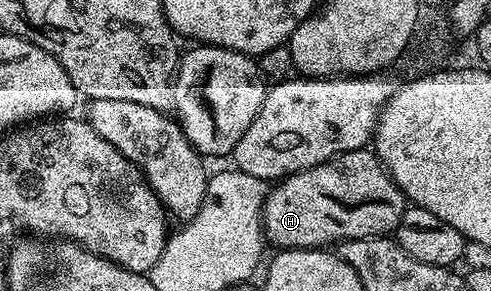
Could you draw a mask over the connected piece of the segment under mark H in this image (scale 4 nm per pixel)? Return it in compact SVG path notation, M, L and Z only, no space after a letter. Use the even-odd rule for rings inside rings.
M357 148L351 152L342 152L323 164L305 168L302 172L293 172L275 183L266 193L266 204L262 207L262 227L267 241L270 240L278 250L288 248L325 249L326 244L337 245L343 240L384 236L393 233L402 215L406 212L408 201L399 190L396 182L373 151Z

